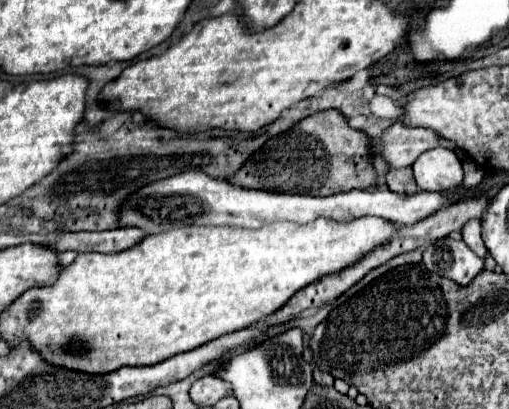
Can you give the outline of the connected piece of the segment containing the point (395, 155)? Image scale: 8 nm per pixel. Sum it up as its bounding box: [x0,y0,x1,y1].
[383,121,439,167]

